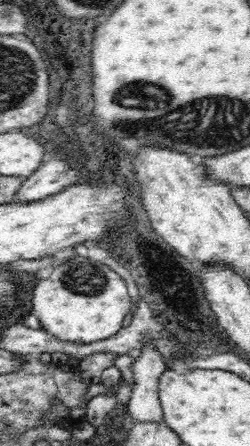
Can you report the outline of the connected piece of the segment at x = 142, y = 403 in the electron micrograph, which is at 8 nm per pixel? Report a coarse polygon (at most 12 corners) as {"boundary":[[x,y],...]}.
{"boundary":[[145,346],[130,366],[133,424],[164,422],[158,399],[163,356]]}

